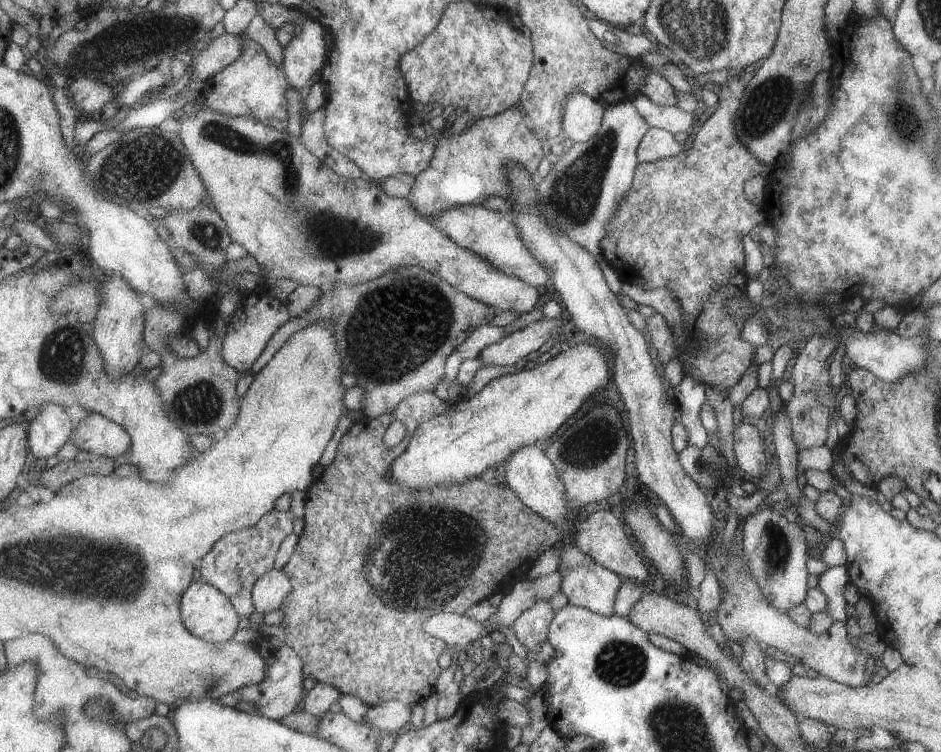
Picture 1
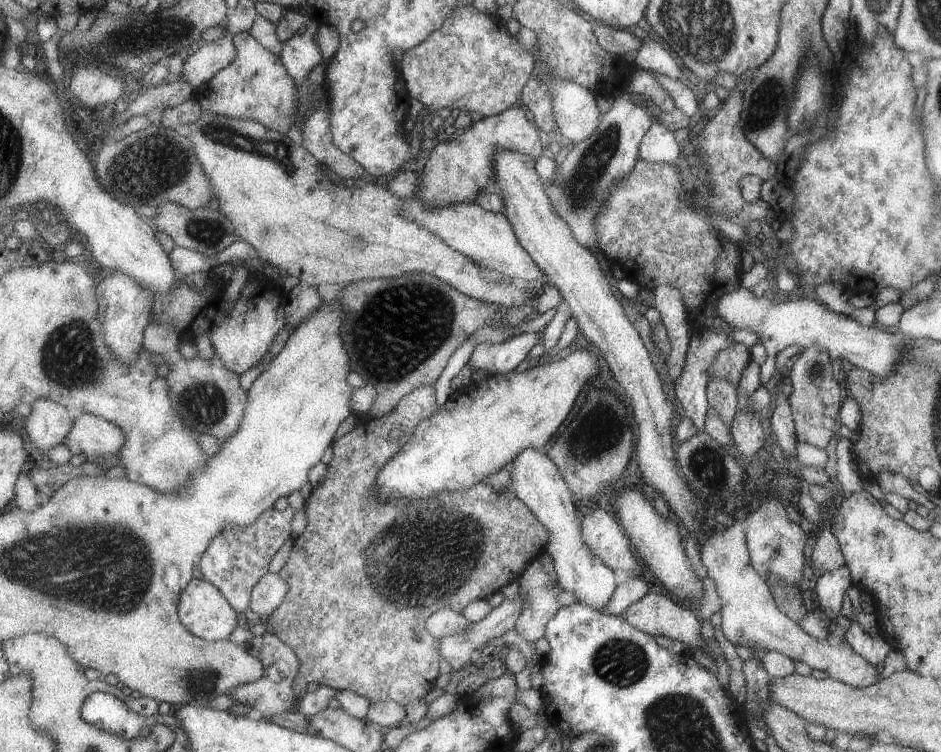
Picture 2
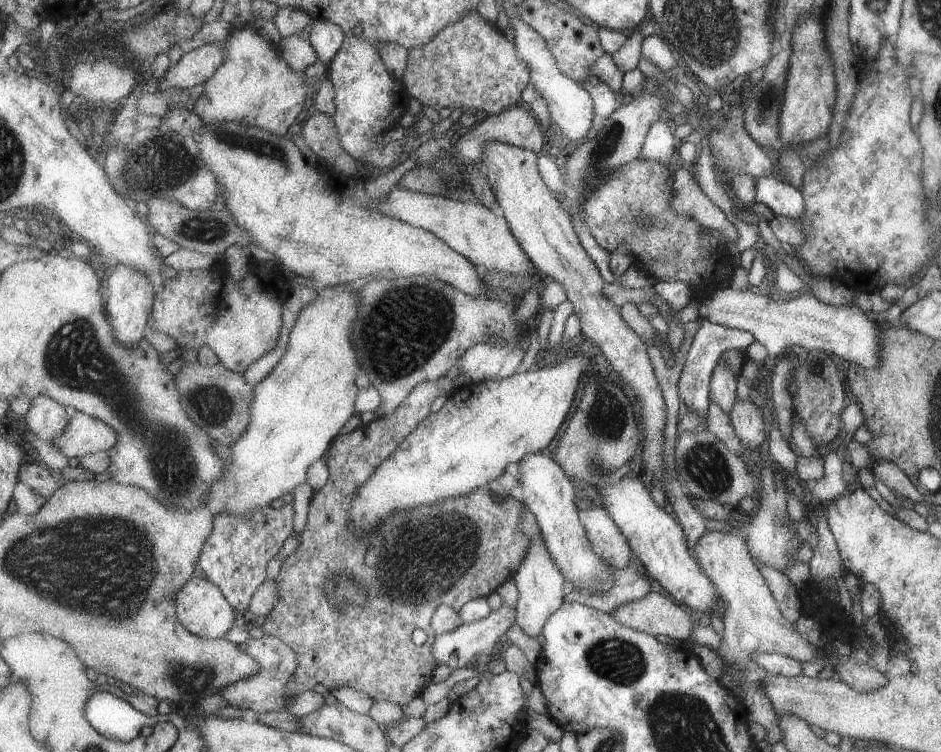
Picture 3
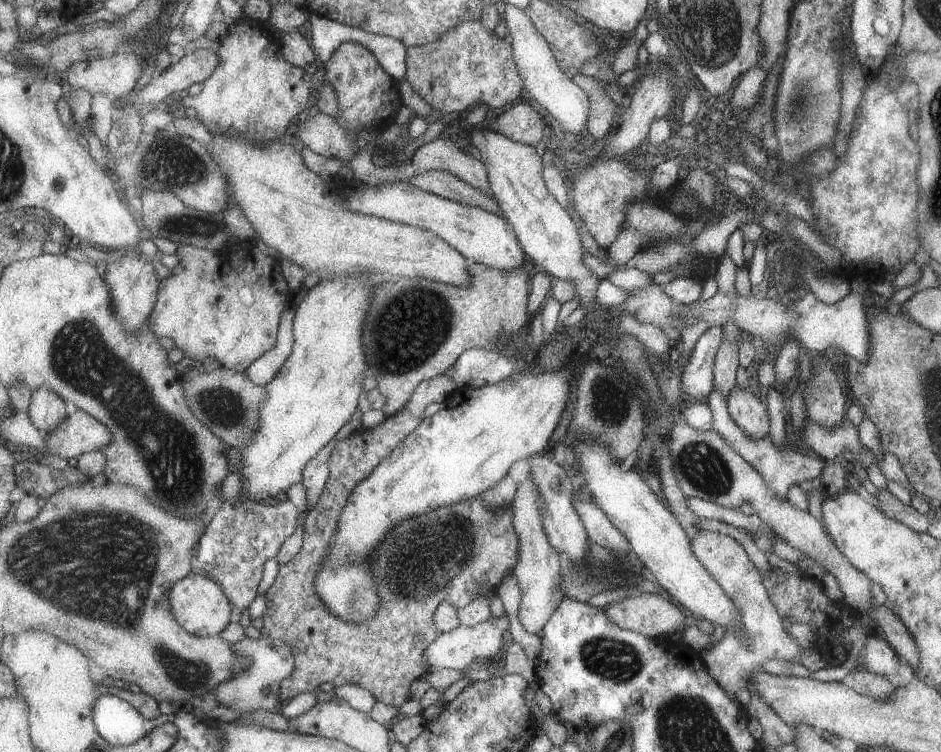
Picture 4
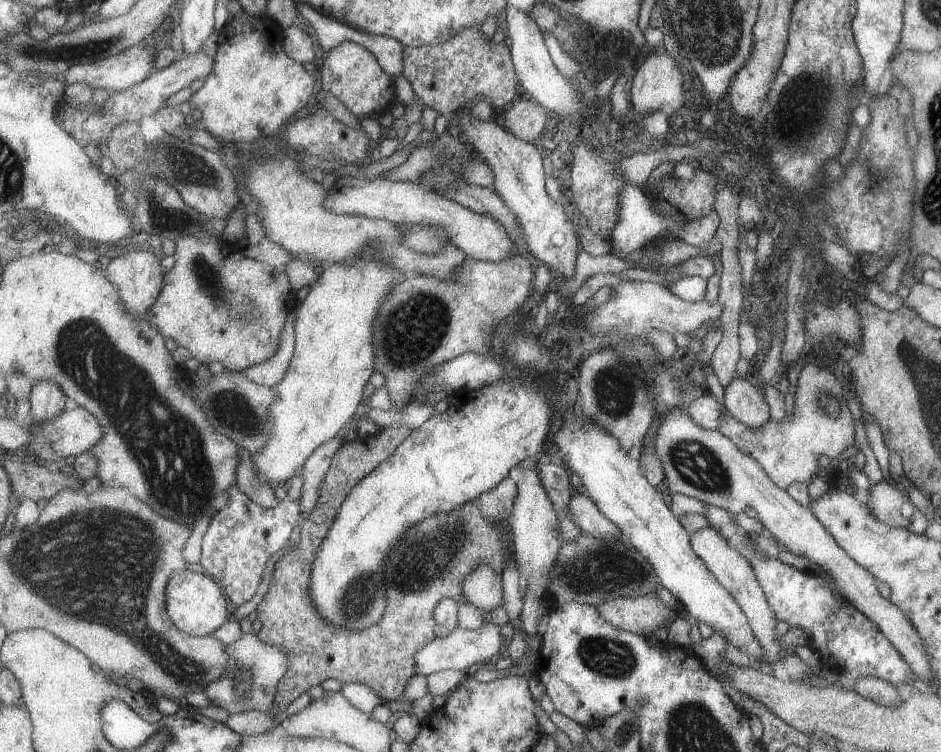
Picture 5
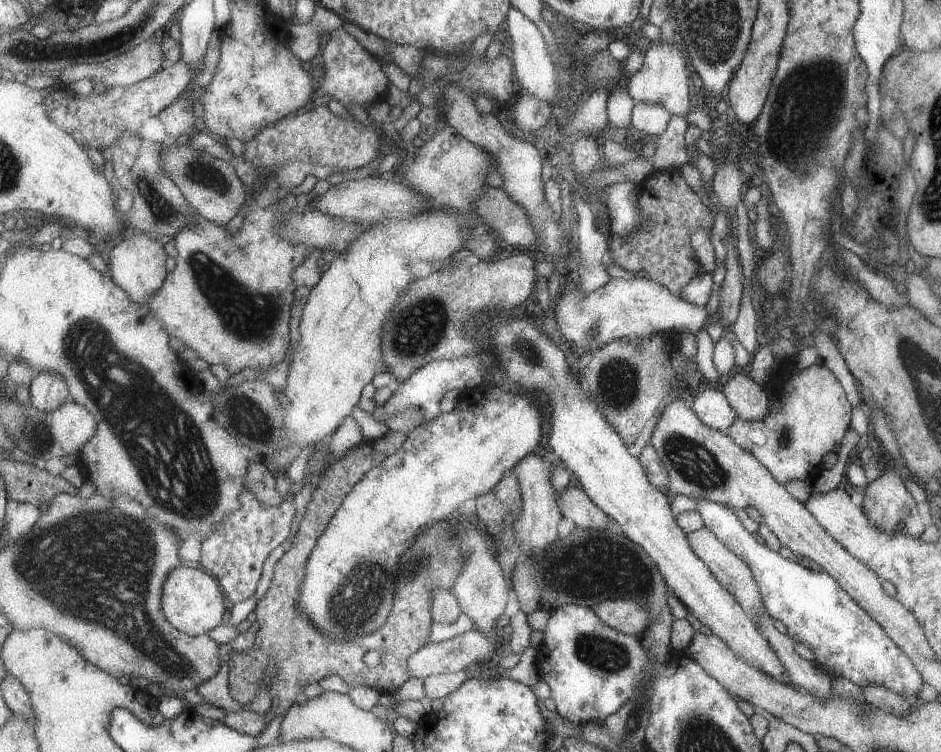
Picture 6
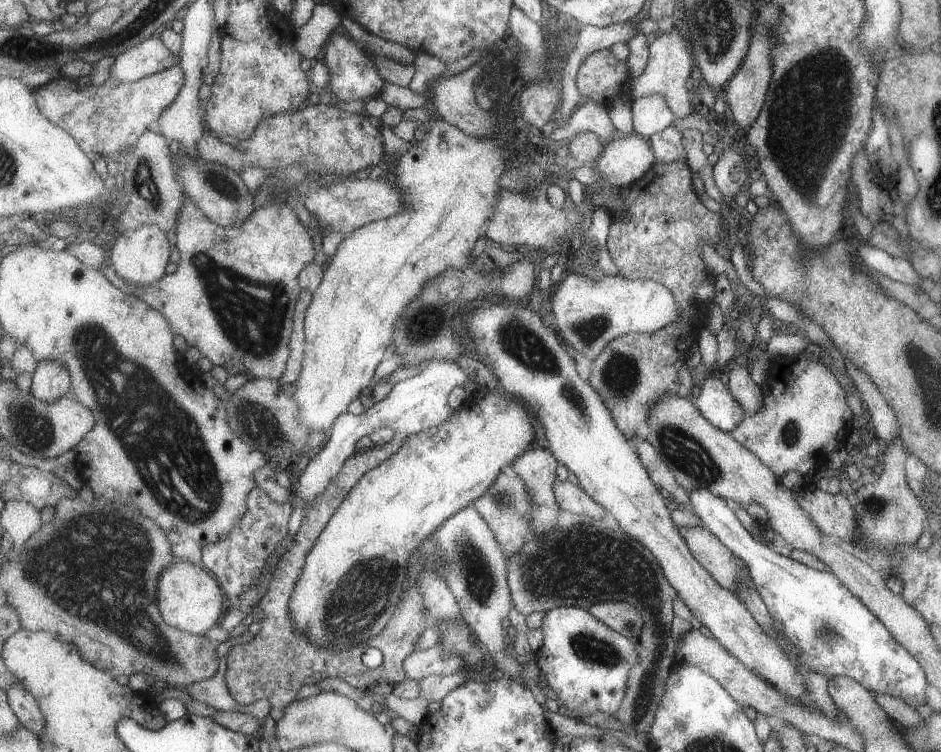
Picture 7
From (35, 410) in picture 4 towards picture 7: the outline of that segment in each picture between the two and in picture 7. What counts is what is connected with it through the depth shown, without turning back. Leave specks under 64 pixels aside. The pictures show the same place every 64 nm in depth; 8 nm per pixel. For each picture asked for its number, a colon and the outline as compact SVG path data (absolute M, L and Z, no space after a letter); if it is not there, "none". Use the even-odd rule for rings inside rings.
5: M35 382L31 390L31 404L33 404L33 416L35 424L45 424L51 420L57 420L67 406L67 394L57 382Z
6: M39 374L33 378L31 384L31 396L33 396L33 408L53 414L57 408L61 408L67 400L67 396L71 396L67 382L57 376L57 374Z
7: M39 364L35 370L35 380L33 380L33 396L39 398L45 404L53 404L61 398L71 396L73 392L73 382L71 374L65 366L61 364Z

